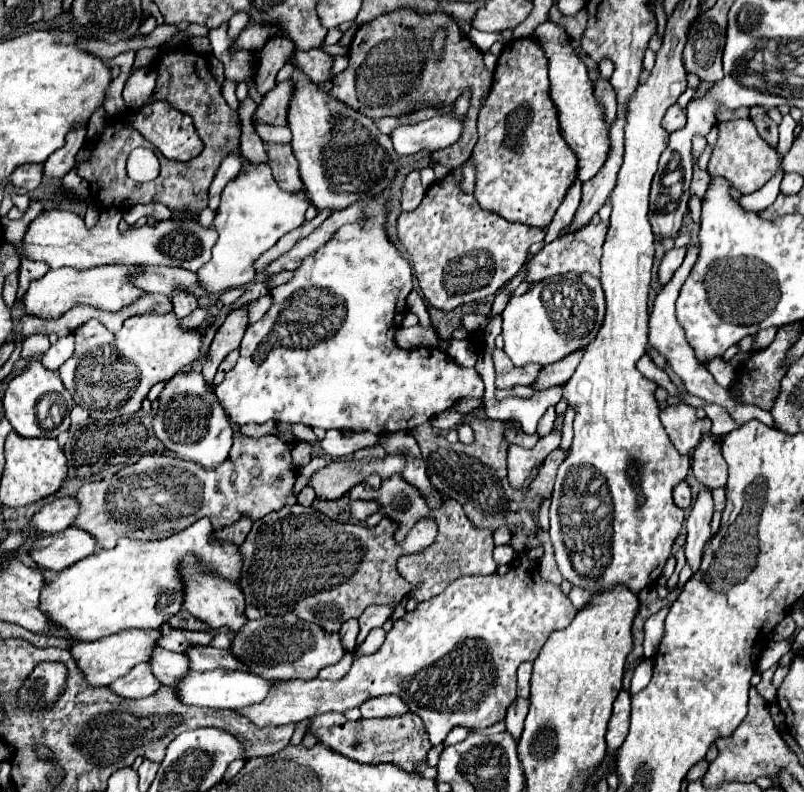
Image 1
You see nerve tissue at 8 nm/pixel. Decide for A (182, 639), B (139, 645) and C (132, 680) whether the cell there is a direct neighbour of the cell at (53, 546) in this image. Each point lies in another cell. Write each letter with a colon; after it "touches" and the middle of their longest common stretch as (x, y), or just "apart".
A: apart
B: apart
C: apart

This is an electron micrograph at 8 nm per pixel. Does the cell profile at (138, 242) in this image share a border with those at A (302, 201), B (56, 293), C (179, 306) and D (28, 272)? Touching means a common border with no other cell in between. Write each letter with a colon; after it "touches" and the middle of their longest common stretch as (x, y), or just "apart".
A: touches (211, 249)
B: touches (99, 265)
C: apart
D: touches (37, 261)

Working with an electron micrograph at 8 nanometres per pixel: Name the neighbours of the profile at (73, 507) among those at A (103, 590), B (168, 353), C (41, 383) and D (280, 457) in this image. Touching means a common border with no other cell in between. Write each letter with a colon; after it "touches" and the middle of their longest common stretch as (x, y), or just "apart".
A: apart
B: apart
C: apart
D: touches (79, 509)

